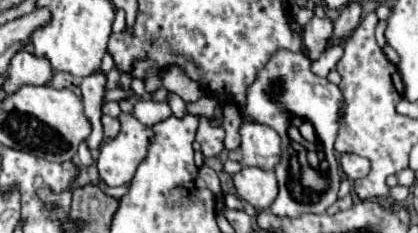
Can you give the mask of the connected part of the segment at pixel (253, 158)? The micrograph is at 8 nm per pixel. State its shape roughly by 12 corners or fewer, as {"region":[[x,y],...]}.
{"region":[[262,123],[240,127],[242,165],[274,169],[280,135]]}

